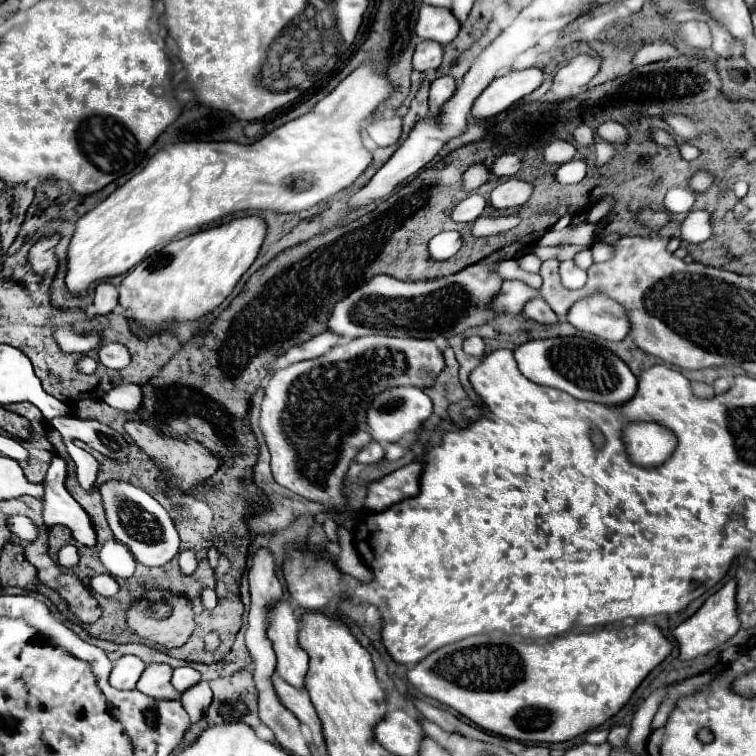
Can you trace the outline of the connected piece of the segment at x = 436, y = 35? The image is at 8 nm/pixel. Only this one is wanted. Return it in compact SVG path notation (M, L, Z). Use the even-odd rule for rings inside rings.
M422 5L420 17L416 23L416 33L420 39L448 45L456 39L458 31L460 31L460 23L456 21L456 17L450 11L440 9L440 7Z

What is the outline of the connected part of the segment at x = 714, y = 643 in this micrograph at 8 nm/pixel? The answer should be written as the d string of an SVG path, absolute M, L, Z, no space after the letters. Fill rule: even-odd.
M730 579L720 591L716 591L714 595L710 595L706 599L706 603L684 623L680 623L674 629L674 639L678 641L678 659L680 661L690 661L698 655L708 655L712 653L716 647L720 647L722 643L726 643L728 639L732 639L738 629L740 629L740 621L736 617L736 581Z

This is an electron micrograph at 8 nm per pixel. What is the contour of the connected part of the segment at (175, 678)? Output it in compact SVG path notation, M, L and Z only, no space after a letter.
M190 665L186 667L180 667L180 669L174 669L174 675L172 675L172 685L178 693L184 693L188 691L188 687L194 687L198 681L200 681L200 673L196 669L192 669Z

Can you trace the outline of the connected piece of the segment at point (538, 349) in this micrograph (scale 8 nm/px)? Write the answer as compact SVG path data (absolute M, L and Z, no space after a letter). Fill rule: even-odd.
M556 337L528 341L516 347L514 359L518 363L520 373L532 383L560 389L580 401L592 401L608 407L624 405L634 397L638 387L636 375L628 369L624 361L620 361L608 349L598 347L596 343L588 345L586 337Z

